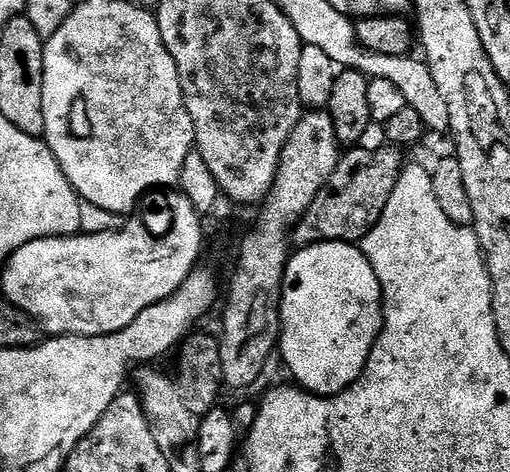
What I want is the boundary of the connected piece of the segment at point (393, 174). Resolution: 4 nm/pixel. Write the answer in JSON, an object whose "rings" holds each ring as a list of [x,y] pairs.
{"rings":[[[363,149],[348,150],[340,158],[333,177],[299,220],[293,232],[293,239],[300,248],[312,247],[314,243],[358,244],[379,223],[385,205],[399,180],[399,172],[405,166],[405,160],[395,149],[359,150]]]}

